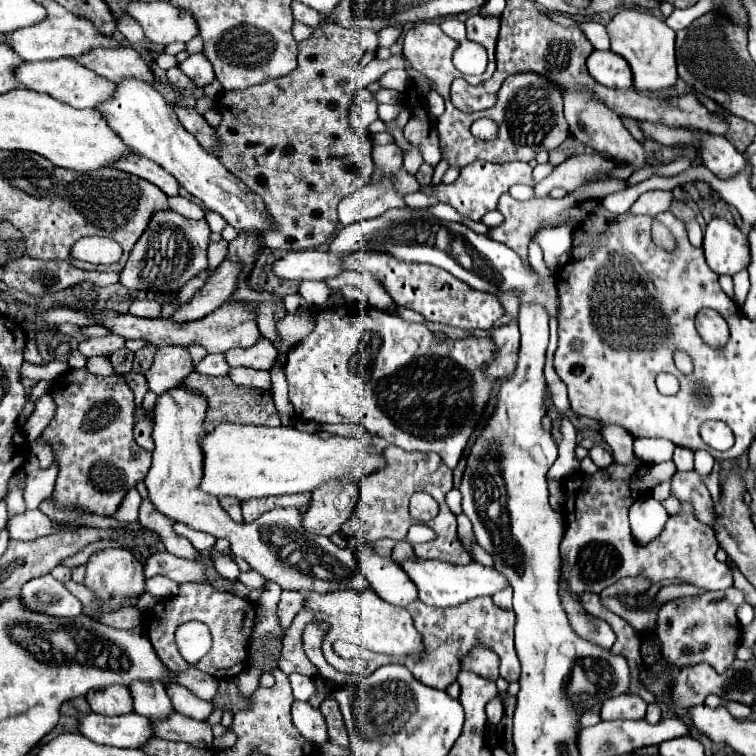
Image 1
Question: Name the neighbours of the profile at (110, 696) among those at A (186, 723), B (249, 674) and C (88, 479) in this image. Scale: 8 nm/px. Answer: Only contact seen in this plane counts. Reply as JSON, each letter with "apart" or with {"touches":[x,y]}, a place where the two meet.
{"A":"apart","B":"apart","C":"apart"}

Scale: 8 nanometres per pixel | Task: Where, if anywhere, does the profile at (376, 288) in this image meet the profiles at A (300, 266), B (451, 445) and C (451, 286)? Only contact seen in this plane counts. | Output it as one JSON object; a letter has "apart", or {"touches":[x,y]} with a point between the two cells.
{"A":{"touches":[335,276]},"B":{"touches":[380,308]},"C":{"touches":[377,280]}}

